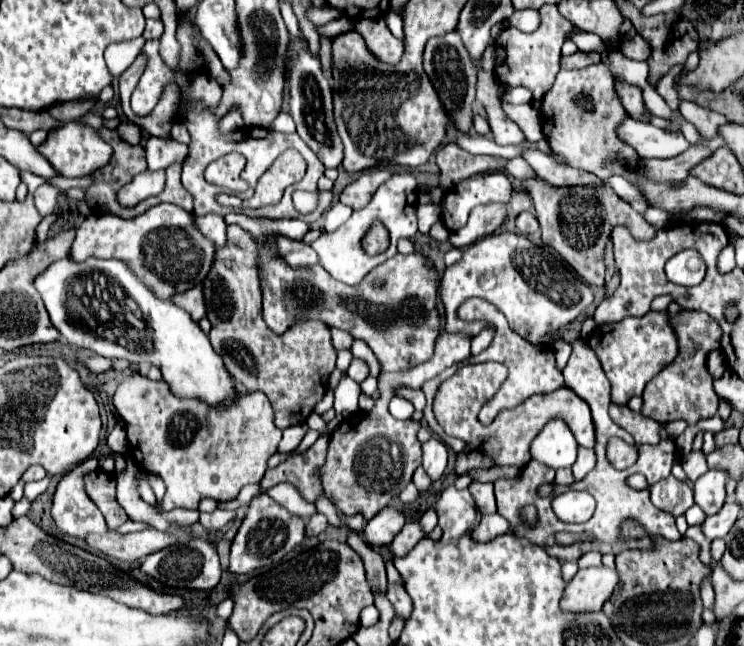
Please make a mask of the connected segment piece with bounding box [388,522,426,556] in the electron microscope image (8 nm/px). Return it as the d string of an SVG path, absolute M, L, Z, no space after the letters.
M418 522L404 524L404 528L396 534L396 538L392 540L392 544L388 546L390 554L392 556L404 556L404 554L408 554L416 546L416 542L420 542L424 536L426 534L422 532L422 528L420 528Z

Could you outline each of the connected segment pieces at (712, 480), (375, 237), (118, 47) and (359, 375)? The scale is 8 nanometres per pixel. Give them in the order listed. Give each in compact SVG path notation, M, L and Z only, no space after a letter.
M708 470L694 482L694 502L706 512L706 516L714 516L726 498L726 474L722 470Z
M374 226L366 238L364 238L364 248L368 254L378 254L388 246L388 232L382 226Z
M134 38L130 42L120 42L120 44L112 44L106 48L106 64L108 64L108 70L114 78L118 78L134 60L136 56L140 54L144 46L144 38Z
M352 358L350 362L350 368L348 368L348 376L354 380L354 382L364 382L364 378L368 378L368 364L360 358Z

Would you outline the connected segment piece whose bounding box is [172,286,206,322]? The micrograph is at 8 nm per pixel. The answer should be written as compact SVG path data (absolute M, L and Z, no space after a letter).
M196 286L196 288L192 288L192 290L186 290L184 294L176 294L176 296L172 298L172 302L174 302L176 306L180 306L182 310L186 310L196 322L206 316L204 294L202 294L202 288L200 288L200 286Z

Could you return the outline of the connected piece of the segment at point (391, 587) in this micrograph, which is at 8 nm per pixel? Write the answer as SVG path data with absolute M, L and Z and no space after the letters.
M388 584L386 598L394 606L396 616L400 616L400 618L406 620L412 614L412 600L410 600L408 592L404 590L404 586L400 586L400 584Z

